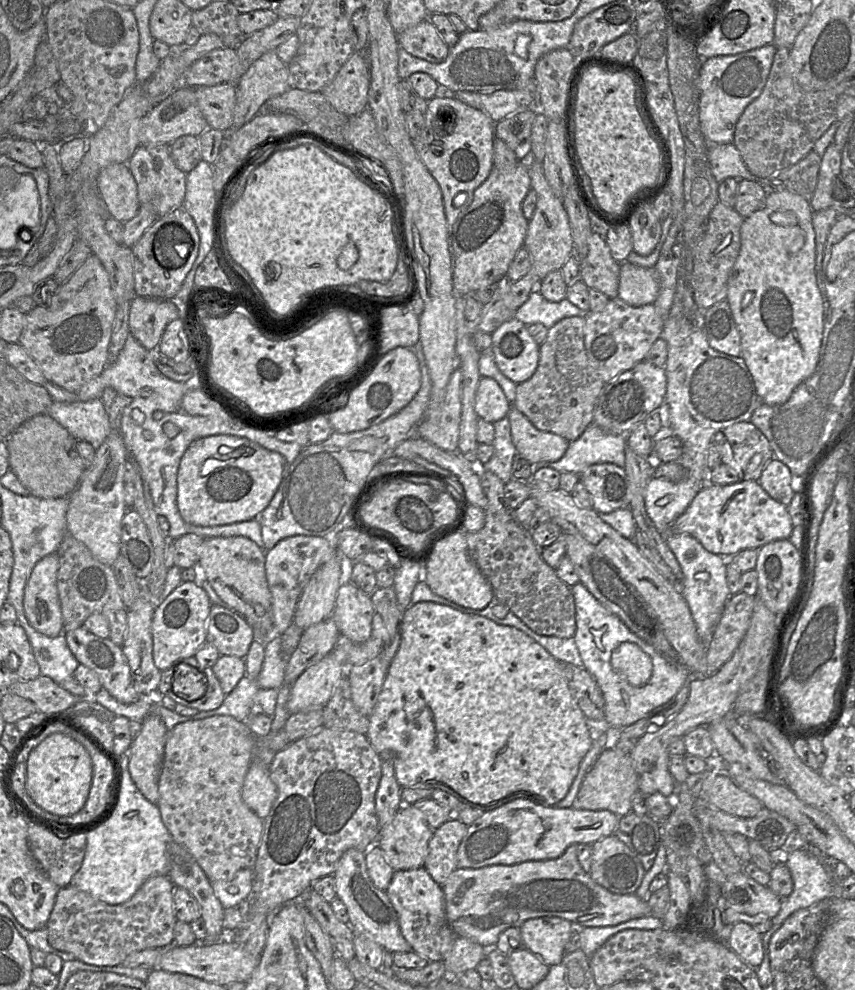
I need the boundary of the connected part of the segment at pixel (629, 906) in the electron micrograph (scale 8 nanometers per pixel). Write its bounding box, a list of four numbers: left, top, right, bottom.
[442,843,650,948]

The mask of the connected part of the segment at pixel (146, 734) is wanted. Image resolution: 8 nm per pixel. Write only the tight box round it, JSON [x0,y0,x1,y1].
[129,715,168,805]

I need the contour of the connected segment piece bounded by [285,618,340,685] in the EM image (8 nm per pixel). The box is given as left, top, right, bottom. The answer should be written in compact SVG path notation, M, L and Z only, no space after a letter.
M332 618L304 630L297 648L287 658L285 684L292 685L307 668L330 654L339 638L340 632Z

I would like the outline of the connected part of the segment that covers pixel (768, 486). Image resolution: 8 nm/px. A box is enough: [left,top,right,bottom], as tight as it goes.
[758,458,795,506]

